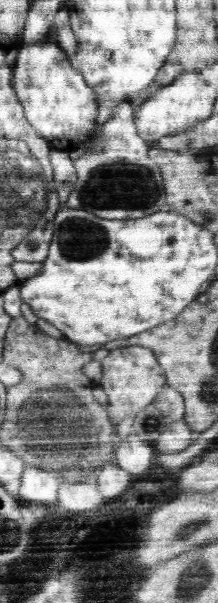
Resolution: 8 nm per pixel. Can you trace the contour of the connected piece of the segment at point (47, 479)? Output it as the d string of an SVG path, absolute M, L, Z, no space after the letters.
M25 464L21 476L21 499L35 502L55 502L57 500L57 478L53 474L39 470L37 466Z

